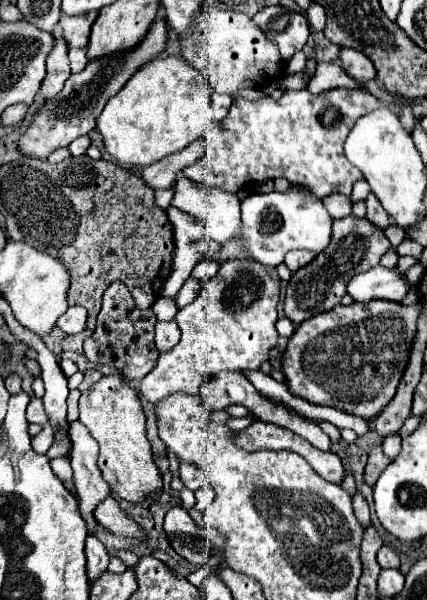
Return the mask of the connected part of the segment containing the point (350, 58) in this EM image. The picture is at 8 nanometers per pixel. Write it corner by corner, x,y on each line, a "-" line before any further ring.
341,48
339,60
341,60
341,66
345,68
345,72
349,76
353,76
357,82
375,80
375,76
377,76
377,70
375,70
373,62
365,54
361,54
359,50

